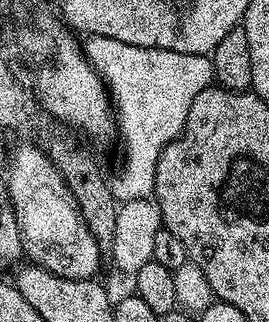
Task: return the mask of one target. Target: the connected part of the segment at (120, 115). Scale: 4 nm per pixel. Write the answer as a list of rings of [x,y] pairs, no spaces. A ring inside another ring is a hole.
[[[87,36],[82,43],[84,56],[107,87],[114,108],[114,127],[120,130],[124,160],[120,172],[111,176],[112,195],[120,203],[147,199],[152,195],[158,157],[170,141],[184,132],[186,117],[194,97],[202,89],[213,86],[212,61],[209,56],[174,53],[170,49],[154,49],[126,45],[114,37]]]

